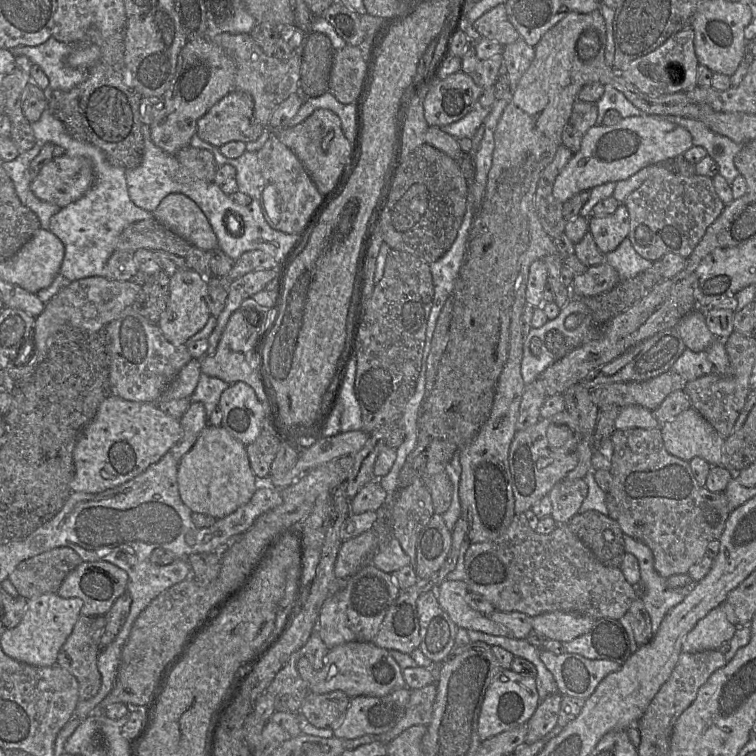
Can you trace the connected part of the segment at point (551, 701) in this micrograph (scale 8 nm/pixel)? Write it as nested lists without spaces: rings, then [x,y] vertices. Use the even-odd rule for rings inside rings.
[[[558,692],[549,695],[539,703],[533,716],[527,722],[526,744],[540,740],[557,725],[561,701],[562,694]]]

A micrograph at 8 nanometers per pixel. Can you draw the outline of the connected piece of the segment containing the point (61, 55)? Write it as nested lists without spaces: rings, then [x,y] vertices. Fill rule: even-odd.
[[[51,36],[46,42],[40,45],[17,46],[9,50],[15,58],[23,55],[28,57],[32,64],[39,65],[49,78],[49,90],[68,91],[83,82],[86,78],[86,71],[72,68],[66,63],[66,58],[71,53],[73,47],[73,44],[58,41]]]

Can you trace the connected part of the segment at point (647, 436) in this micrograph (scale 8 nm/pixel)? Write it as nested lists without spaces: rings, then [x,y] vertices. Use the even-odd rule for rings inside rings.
[[[660,428],[643,429],[615,429],[611,435],[613,442],[613,457],[611,468],[612,485],[606,496],[606,504],[609,510],[608,516],[617,521],[624,534],[629,535],[644,544],[646,544],[653,552],[654,566],[656,571],[663,577],[667,578],[677,574],[688,574],[690,568],[697,564],[705,555],[708,544],[713,540],[719,540],[724,531],[725,523],[732,510],[730,510],[726,495],[724,492],[711,492],[705,486],[700,486],[696,481],[691,466],[688,461],[678,458],[670,454],[665,448]]]

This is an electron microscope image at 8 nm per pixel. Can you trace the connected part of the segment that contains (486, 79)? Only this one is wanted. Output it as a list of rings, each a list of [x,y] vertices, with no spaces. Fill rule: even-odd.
[[[472,43],[461,58],[461,62],[461,71],[469,75],[483,89],[493,86],[504,70],[504,61],[501,56],[481,60],[477,57]]]

